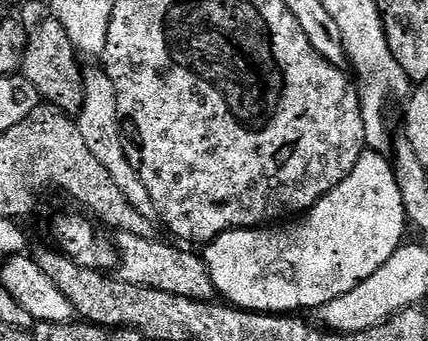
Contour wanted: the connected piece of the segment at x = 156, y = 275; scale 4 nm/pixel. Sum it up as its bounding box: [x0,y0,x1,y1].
[118,234,213,300]

